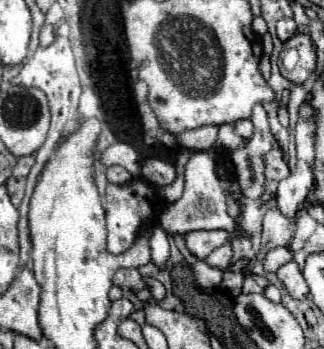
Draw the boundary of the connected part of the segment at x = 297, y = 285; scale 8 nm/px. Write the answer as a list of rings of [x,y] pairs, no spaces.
[[[294,261],[282,265],[282,267],[276,271],[276,275],[278,275],[278,279],[284,283],[286,291],[288,291],[294,299],[306,299],[306,297],[308,297],[308,285],[306,285],[306,281],[304,281],[304,277],[302,277],[300,267],[298,267]]]

